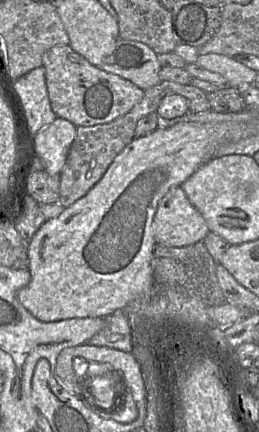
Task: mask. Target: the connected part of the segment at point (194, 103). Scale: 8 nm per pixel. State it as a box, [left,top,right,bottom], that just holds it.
[59,81,211,208]

